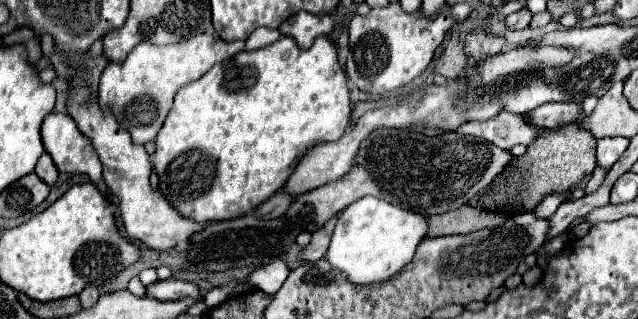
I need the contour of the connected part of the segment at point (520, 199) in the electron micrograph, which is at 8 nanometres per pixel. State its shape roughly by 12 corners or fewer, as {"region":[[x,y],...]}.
{"region":[[539,129],[525,155],[469,203],[511,215],[573,189],[595,167],[595,137]]}

